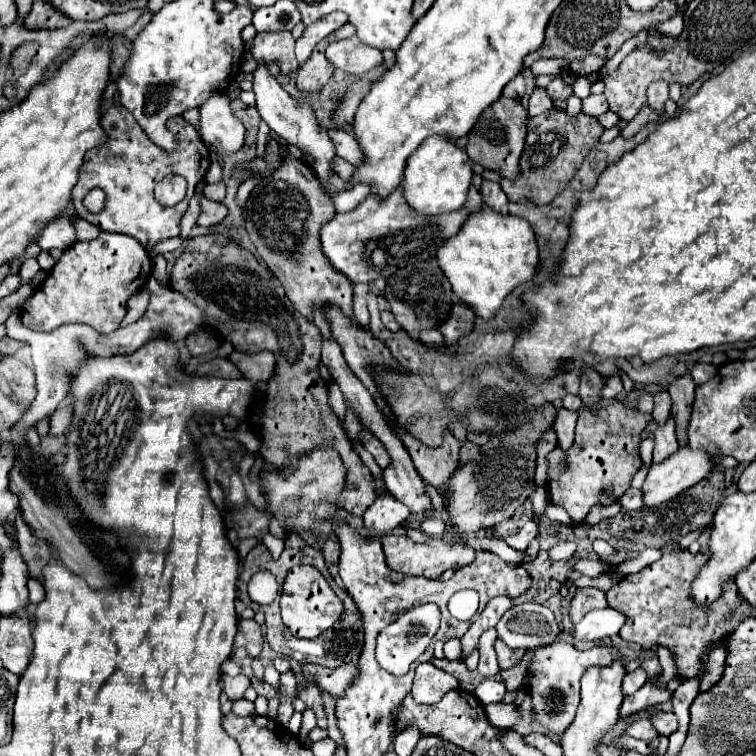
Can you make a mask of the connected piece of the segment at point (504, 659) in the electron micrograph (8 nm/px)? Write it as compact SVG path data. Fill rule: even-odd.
M496 639L494 649L496 649L496 653L498 653L500 671L506 671L506 669L510 669L510 667L518 665L518 663L520 663L520 659L524 657L524 653L526 653L526 649L510 649L510 647L508 647L506 643L502 643L500 639Z

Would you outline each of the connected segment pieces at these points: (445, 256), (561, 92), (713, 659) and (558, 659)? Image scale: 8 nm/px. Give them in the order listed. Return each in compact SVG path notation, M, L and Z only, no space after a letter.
M484 205L480 213L470 213L460 233L450 237L450 241L438 249L436 257L452 283L456 297L470 305L480 319L488 321L500 311L506 297L516 287L534 279L538 267L538 245L526 219L502 215Z
M552 75L550 83L546 85L546 91L548 95L552 97L552 100L566 101L572 94L572 87L567 85L561 78L561 75Z
M716 645L710 651L710 657L708 657L706 665L704 665L704 673L700 677L700 691L708 691L722 677L724 657L726 657L726 649L722 645Z
M556 641L548 647L536 651L530 661L530 693L534 699L534 711L540 725L548 727L552 733L562 733L576 717L580 703L580 677L590 665L608 665L612 661L612 651L606 645L594 645L590 649L576 649L572 643Z

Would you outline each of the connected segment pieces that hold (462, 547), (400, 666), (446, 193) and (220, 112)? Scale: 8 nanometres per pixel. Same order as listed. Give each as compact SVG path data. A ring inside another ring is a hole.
M384 535L382 537L384 555L388 557L388 567L392 571L404 573L404 575L416 575L416 577L428 577L438 579L446 569L462 569L470 563L474 563L478 549L468 547L466 543L446 543L442 539L430 539L426 543L414 543L410 537L396 537L396 535Z
M426 603L426 605L414 607L406 613L402 613L394 623L390 623L386 629L382 629L378 639L376 639L376 659L378 659L378 663L394 675L408 673L410 665L430 645L434 633L438 631L438 623L440 623L440 611L434 603Z
M434 135L434 137L428 137L424 145L418 147L418 153L414 153L414 157L410 157L400 189L404 191L406 201L414 209L418 209L418 213L440 215L440 213L456 211L466 203L468 189L474 177L472 165L474 163L470 161L468 153L460 149L452 137Z
M214 95L200 107L200 127L204 141L208 141L216 149L216 161L244 147L246 127L230 111L226 95Z

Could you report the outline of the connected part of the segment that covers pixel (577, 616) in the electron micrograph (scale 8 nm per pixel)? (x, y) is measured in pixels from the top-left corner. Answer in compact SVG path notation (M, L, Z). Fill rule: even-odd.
M578 589L572 603L570 603L570 617L574 623L578 623L586 613L590 613L592 609L602 609L606 607L606 593L600 589Z

